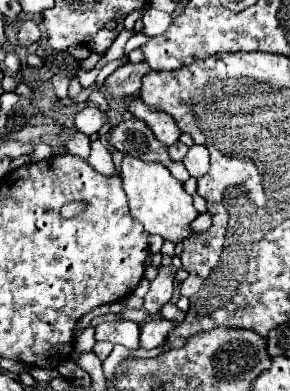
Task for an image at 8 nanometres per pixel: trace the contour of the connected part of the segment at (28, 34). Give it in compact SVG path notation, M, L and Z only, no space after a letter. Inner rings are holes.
M26 19L18 29L18 47L30 47L40 37L40 27L36 21Z

